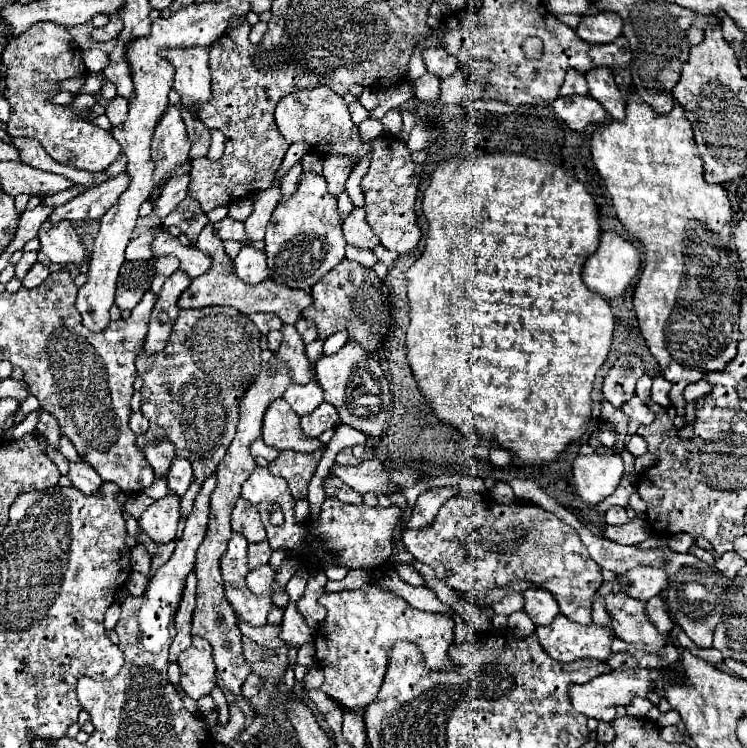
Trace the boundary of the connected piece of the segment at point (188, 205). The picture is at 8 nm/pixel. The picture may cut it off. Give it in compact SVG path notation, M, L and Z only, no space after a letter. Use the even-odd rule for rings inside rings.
M185 198L183 202L179 202L179 206L165 218L167 226L179 226L181 232L191 240L191 246L195 246L195 238L199 236L199 232L203 230L203 226L207 224L207 216L201 210L199 202L195 202L193 198Z

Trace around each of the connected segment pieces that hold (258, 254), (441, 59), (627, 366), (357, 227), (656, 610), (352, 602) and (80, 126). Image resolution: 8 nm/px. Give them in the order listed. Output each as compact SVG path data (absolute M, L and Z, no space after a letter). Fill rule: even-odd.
M253 246L241 248L241 252L235 258L235 268L237 268L237 276L247 284L259 284L269 278L265 252Z
M427 48L423 50L423 62L431 74L435 74L439 80L449 78L457 70L457 60L447 54L443 48Z
M633 354L621 356L603 380L603 396L613 406L621 406L635 394L635 384L643 376L643 362Z
M355 208L343 222L343 236L347 244L355 248L375 248L379 238L375 238L371 226L365 222L365 210Z
M653 596L653 598L645 604L645 612L647 612L649 622L651 622L661 634L667 634L667 632L673 630L673 622L671 622L671 618L669 618L667 612L665 612L665 606L663 606L661 596Z
M365 584L359 590L327 592L319 598L319 604L327 608L327 618L315 638L315 656L325 672L321 690L345 710L365 710L377 698L389 666L389 652L399 640L413 642L423 654L423 664L431 670L457 668L447 652L453 644L455 622L445 614L421 612L375 584Z
M37 22L25 34L9 42L1 62L7 66L5 98L11 104L11 118L7 122L9 136L37 138L55 162L79 170L99 172L115 162L115 158L121 154L121 146L111 132L105 132L43 98L43 92L59 92L55 82L73 78L85 70L77 42L63 26L53 22Z

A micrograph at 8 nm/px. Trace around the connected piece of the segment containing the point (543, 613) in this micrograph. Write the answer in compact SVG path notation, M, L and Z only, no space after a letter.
M529 588L523 592L525 598L525 612L537 626L547 626L553 622L553 618L559 614L559 606L555 598L541 588Z

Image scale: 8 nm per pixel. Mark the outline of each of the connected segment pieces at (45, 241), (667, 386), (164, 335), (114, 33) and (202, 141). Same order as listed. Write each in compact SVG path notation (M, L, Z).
M69 220L47 224L39 228L41 252L55 264L87 264L87 250Z
M657 376L653 380L653 392L651 392L651 398L661 404L663 408L669 408L671 406L671 400L669 400L669 390L671 390L671 382L667 382L663 376Z
M177 270L163 286L157 302L155 302L155 308L153 308L153 314L151 314L151 320L149 320L149 332L147 332L147 338L145 338L145 352L147 356L151 354L157 354L165 348L165 342L175 326L175 320L177 320L177 314L179 314L179 294L189 286L191 278L187 274L183 274L183 270Z
M111 14L111 16L109 16L109 24L103 26L103 28L93 28L91 38L97 40L97 42L109 42L109 40L113 40L113 38L119 36L119 30L121 30L121 28L123 28L123 24L119 22L117 14Z
M183 110L183 120L187 126L187 134L191 140L191 158L199 158L199 156L207 156L209 152L209 128L195 116L191 116L191 112Z

